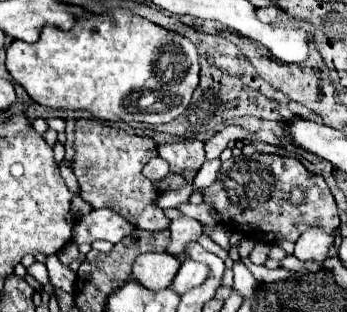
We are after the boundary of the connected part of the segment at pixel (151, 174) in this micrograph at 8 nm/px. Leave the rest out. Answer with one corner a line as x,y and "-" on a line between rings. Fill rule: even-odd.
160,156
152,158
152,160
150,160
150,162
144,166
142,174
144,174
148,180
162,180
162,178
168,174
168,166
166,166
166,160
162,160

